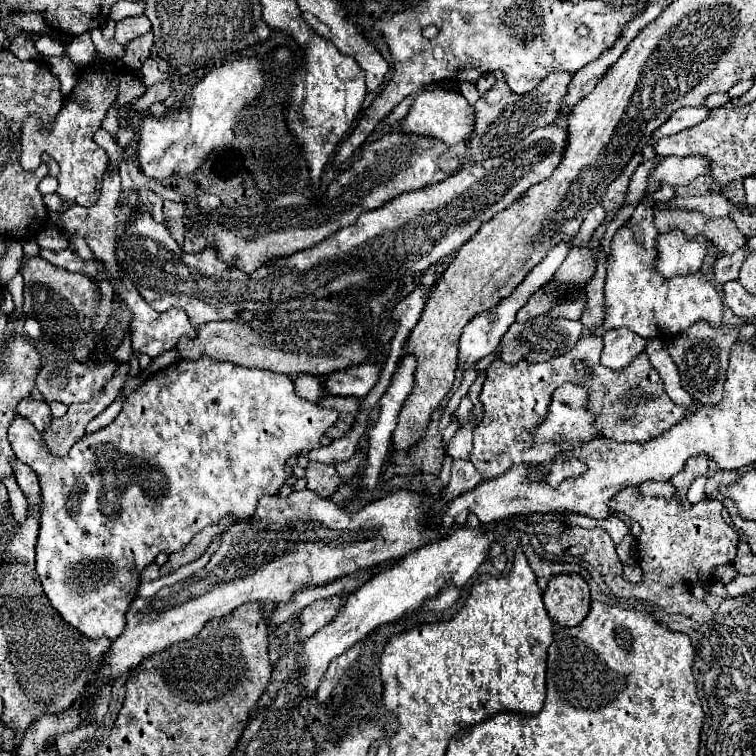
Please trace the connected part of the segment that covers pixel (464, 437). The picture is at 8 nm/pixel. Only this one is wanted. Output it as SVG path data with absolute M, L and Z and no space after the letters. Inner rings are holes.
M473 425L461 427L461 429L453 435L453 439L449 441L449 445L447 445L447 455L451 455L453 459L469 459L471 449L473 449L471 433L473 433Z

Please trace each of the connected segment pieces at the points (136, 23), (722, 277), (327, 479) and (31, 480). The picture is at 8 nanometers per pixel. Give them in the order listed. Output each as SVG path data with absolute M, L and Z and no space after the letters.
M139 15L139 17L129 17L129 19L123 19L117 23L115 27L115 41L121 43L121 45L127 45L131 43L135 37L143 35L151 31L151 23L145 15Z
M745 247L739 249L739 253L719 257L713 265L713 281L719 283L719 285L723 285L727 281L735 281L739 277L739 267L743 265L745 257L747 257Z
M310 461L306 468L307 487L311 491L315 491L319 497L329 499L339 485L343 485L345 481L341 479L341 475L337 473L335 467L331 465L321 465L315 461Z
M15 459L15 477L17 477L17 483L19 487L23 489L25 497L27 497L27 503L31 509L41 509L43 505L43 497L41 497L41 487L39 487L39 477L37 473L33 473L27 465L23 465L19 459Z

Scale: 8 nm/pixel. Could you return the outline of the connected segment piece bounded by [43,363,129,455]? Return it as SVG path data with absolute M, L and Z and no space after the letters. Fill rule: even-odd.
M121 363L121 367L113 375L113 379L105 385L105 391L101 395L95 395L87 403L71 405L61 419L51 421L51 427L43 433L43 441L49 445L51 453L65 455L71 449L71 445L75 445L85 435L87 423L117 399L127 379L127 373L129 373L129 365Z

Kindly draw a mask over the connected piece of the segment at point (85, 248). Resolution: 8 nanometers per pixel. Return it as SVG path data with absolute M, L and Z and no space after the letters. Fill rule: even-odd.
M71 235L69 241L71 241L71 247L73 247L83 259L91 259L91 257L93 257L93 253L91 253L91 249L89 249L89 245L85 243L83 237L79 237L79 235Z

